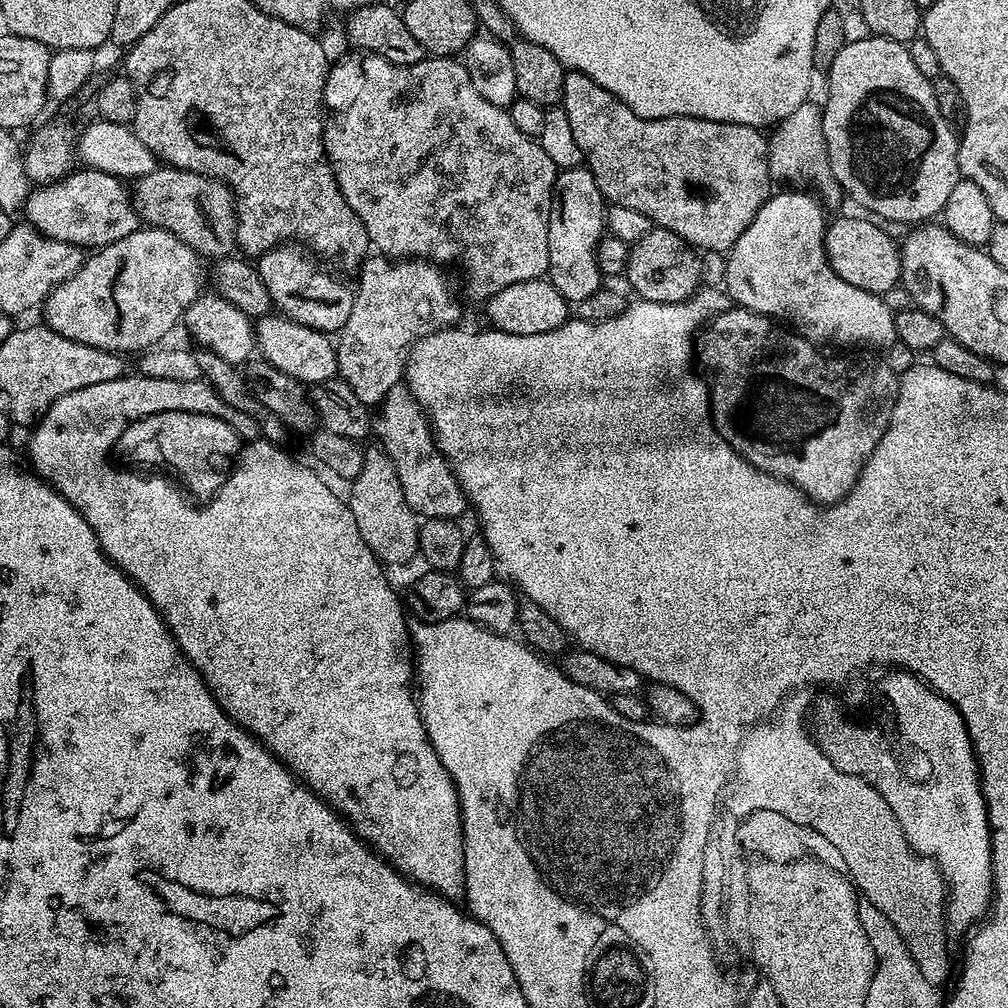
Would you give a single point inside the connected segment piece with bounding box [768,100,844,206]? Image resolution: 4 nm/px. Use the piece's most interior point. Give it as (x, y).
(796, 146)

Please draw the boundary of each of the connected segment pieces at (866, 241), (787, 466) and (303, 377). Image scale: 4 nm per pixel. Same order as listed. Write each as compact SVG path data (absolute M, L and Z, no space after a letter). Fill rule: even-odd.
M840 216L833 224L831 221L824 229L824 249L842 282L850 282L858 290L883 294L900 284L900 250L897 241L892 241L875 219L860 216Z
M729 306L725 312L720 312L712 317L711 321L703 325L698 339L694 344L694 352L700 355L700 364L710 371L716 372L710 387L710 415L717 432L731 444L732 448L740 456L745 456L756 468L767 472L769 476L779 476L780 479L801 488L809 500L820 506L837 504L848 495L850 489L856 485L856 480L864 468L864 463L876 449L876 444L882 438L886 426L890 422L890 414L894 410L894 402L898 398L900 389L900 376L885 363L878 360L843 360L840 356L823 356L817 345L807 336L787 327L779 328L777 321L770 316L763 316L761 312L752 312L748 308ZM732 416L737 424L732 424Z
M269 314L259 317L254 324L255 347L259 355L282 374L300 380L306 386L324 386L338 376L336 346L333 337L310 326L302 326L287 316Z

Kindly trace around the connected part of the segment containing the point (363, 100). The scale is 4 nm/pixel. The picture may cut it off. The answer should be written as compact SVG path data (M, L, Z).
M353 51L329 67L328 81L324 87L324 108L324 153L328 156L328 165L332 167L336 185L342 190L342 198L346 198L350 210L354 210L362 226L366 226L368 243L379 255L389 258L419 258L437 266L453 264L464 271L469 290L481 298L492 296L502 290L502 286L538 280L547 273L548 231L556 192L557 166L550 162L539 139L522 134L522 130L514 126L511 111L493 106L486 102L486 98L482 98L482 94L478 94L474 82L470 82L470 74L459 59L432 56L419 60L417 64L398 66L375 52Z

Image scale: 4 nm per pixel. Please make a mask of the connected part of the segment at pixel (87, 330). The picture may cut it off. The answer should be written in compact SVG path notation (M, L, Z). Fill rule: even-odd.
M141 226L134 234L118 238L104 247L95 249L72 276L53 288L42 301L43 323L58 334L86 346L107 352L139 354L153 344L159 344L172 327L181 323L184 311L202 295L204 264L200 253L186 246L165 228Z

